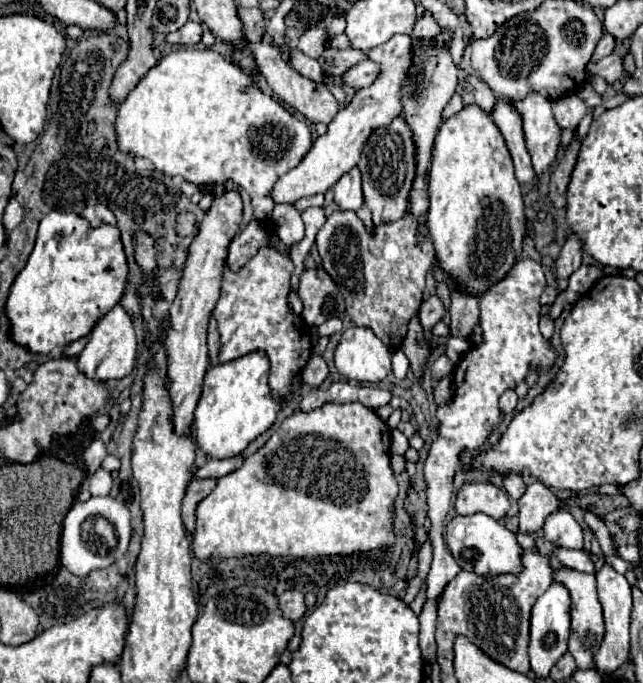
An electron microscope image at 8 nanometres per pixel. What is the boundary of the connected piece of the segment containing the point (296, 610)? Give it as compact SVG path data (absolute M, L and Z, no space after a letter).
M287 590L287 592L279 594L277 598L279 598L279 608L283 610L283 618L297 622L305 616L307 608L303 602L303 594L299 590Z

